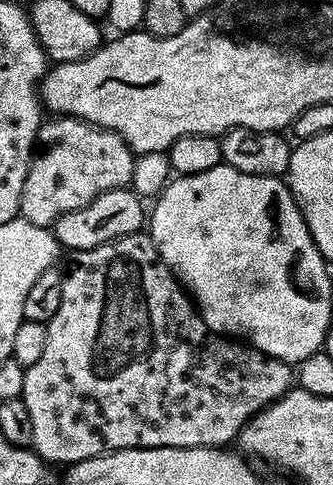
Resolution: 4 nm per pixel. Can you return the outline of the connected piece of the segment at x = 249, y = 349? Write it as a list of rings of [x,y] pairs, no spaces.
[[[146,232],[131,233],[128,237],[119,237],[116,241],[110,241],[104,245],[99,245],[96,249],[85,249],[74,254],[75,266],[71,270],[63,273],[63,286],[61,287],[61,307],[57,307],[57,315],[53,315],[51,321],[46,322],[47,334],[45,335],[45,348],[41,355],[41,359],[37,359],[37,363],[26,366],[27,374],[25,375],[25,387],[23,388],[23,402],[25,408],[29,411],[29,420],[33,422],[33,439],[30,448],[35,450],[36,455],[42,461],[46,461],[48,466],[66,467],[68,465],[76,465],[78,461],[85,459],[93,459],[99,457],[102,453],[115,453],[118,449],[156,449],[157,447],[227,447],[238,438],[240,431],[246,427],[248,421],[255,417],[265,408],[266,405],[273,404],[278,397],[283,397],[287,390],[293,385],[293,369],[288,362],[265,355],[261,350],[254,349],[251,345],[244,343],[239,339],[232,339],[226,335],[220,335],[211,332],[206,323],[199,317],[199,310],[195,308],[190,296],[185,292],[182,285],[175,279],[175,274],[167,268],[167,264],[159,258],[159,252],[156,251],[154,243],[151,242],[150,236]]]

